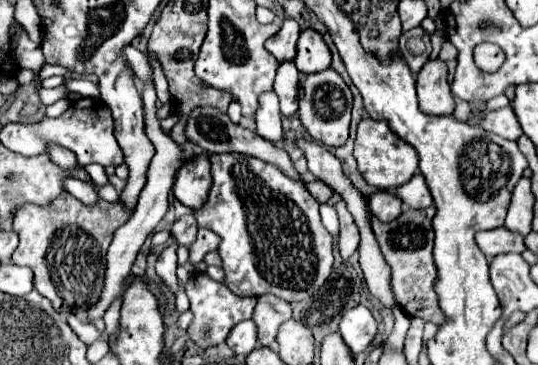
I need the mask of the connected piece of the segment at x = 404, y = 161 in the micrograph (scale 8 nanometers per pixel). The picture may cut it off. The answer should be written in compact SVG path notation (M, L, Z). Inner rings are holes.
M362 119L358 123L358 135L356 135L356 147L354 147L354 159L358 163L360 175L366 179L368 185L374 185L378 189L394 189L402 183L410 181L410 177L418 169L418 155L414 155L414 147L408 143L402 143L394 131L390 131L386 121L374 121L374 119Z

